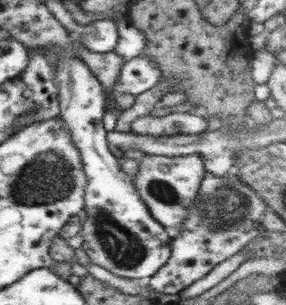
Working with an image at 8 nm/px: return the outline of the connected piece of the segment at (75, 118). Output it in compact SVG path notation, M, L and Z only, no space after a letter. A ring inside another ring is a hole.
M58 46L56 60L51 61L51 64L53 81L57 85L57 97L59 97L59 115L66 120L67 127L73 135L73 145L77 145L77 149L81 153L81 161L83 161L85 177L87 177L85 206L83 206L87 220L83 223L81 230L84 238L82 249L85 250L93 264L97 264L117 276L147 281L171 258L172 233L149 213L149 207L145 206L145 201L141 199L141 195L133 183L135 177L121 171L119 154L107 144L108 132L105 130L102 120L106 112L105 102L107 102L104 86L89 70L89 66L77 57L72 48L66 49Z

